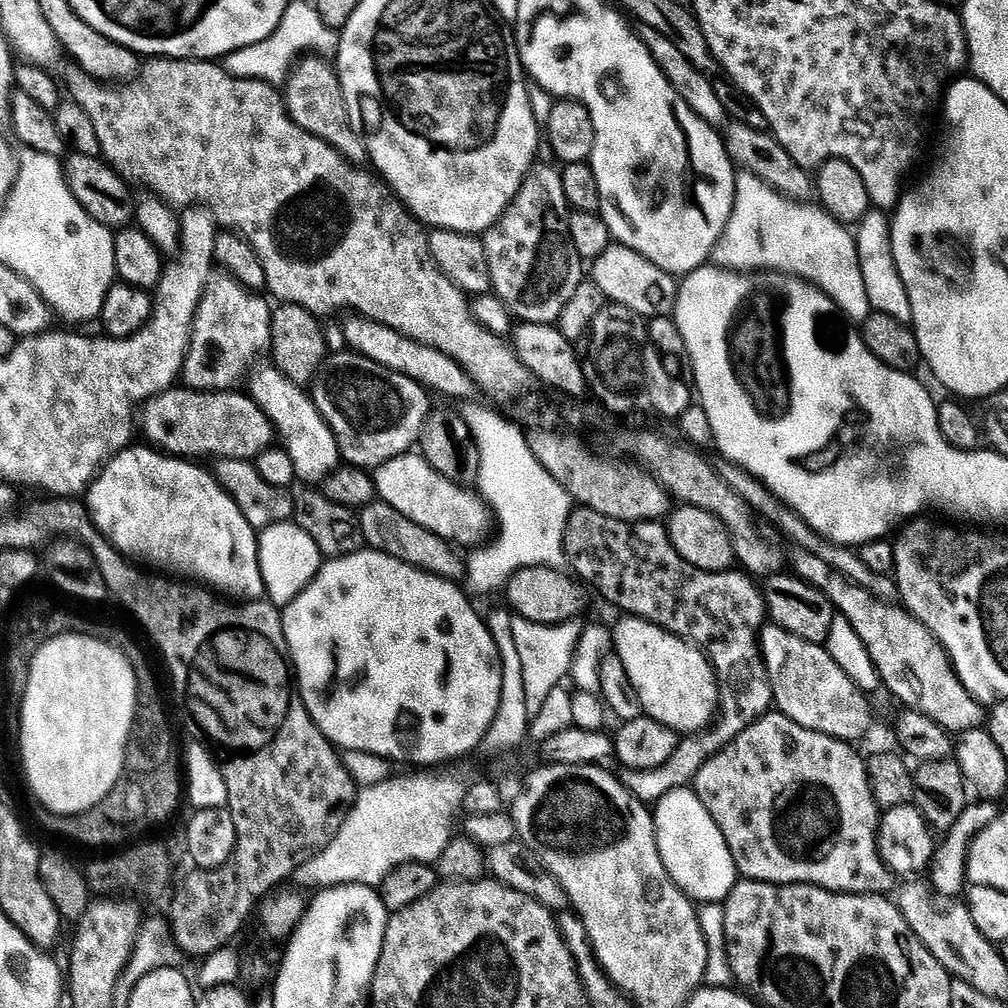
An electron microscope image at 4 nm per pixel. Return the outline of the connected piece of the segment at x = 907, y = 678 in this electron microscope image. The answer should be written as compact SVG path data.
M799 551L794 562L795 575L830 598L837 613L850 622L866 646L871 667L880 680L909 709L934 718L949 734L970 732L985 723L986 708L962 686L952 659L940 645L940 639L917 616L899 603L879 600L844 575L838 574L826 562L806 551Z

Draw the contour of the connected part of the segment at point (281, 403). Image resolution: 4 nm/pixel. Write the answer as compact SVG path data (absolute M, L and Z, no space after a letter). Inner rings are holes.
M275 366L259 368L251 373L246 384L247 391L256 405L271 418L279 439L286 445L294 462L297 481L305 480L308 483L305 485L308 486L316 486L327 481L342 464L342 448L340 452L340 444L336 441L331 426L324 421L323 414L316 409L315 402L304 393L307 391L301 385L286 378L286 374Z

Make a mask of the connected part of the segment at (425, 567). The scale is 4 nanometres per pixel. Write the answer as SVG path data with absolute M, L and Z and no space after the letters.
M373 502L368 504L358 512L360 518L360 529L364 535L365 545L369 549L378 552L388 552L394 558L406 562L415 568L421 568L424 572L434 574L443 580L460 582L466 576L466 560L459 556L457 549L448 541L438 538L430 530L418 526L418 522L410 522L398 510L394 510L383 502Z

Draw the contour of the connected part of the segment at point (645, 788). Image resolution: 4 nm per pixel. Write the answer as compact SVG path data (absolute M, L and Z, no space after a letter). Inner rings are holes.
M639 716L623 723L614 736L614 749L616 760L624 766L646 765L645 771L634 770L628 777L633 792L641 801L647 804L657 802L672 789L685 787L697 774L696 764L690 764L684 774L655 774L654 769L660 768L674 754L680 741L679 735L662 726L652 719Z

